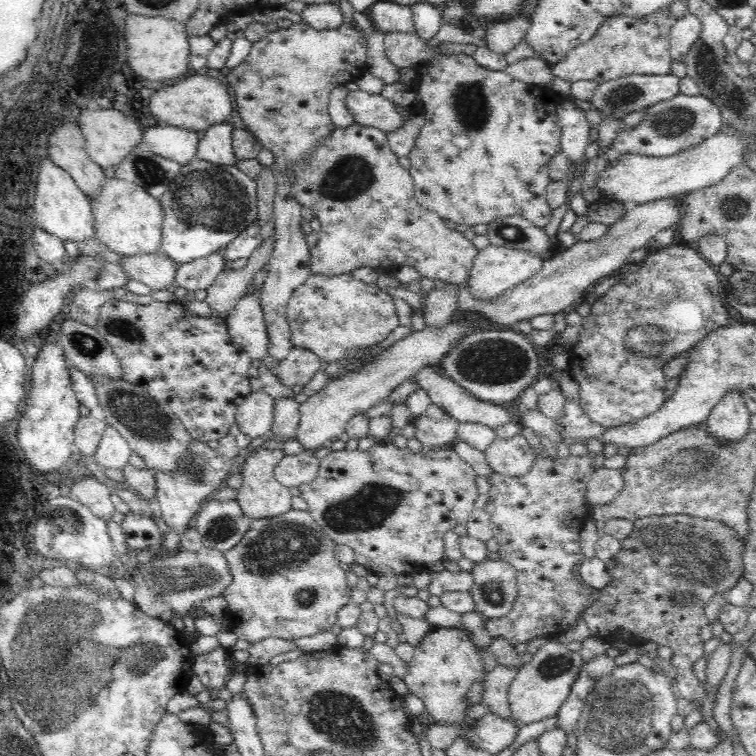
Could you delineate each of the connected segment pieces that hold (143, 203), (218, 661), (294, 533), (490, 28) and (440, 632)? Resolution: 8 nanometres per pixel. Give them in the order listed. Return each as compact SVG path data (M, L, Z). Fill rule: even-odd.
M117 176L106 178L100 196L90 202L95 218L95 236L110 250L123 256L152 254L161 250L164 209L160 199L152 196L145 188L120 180Z
M220 645L212 652L193 656L192 669L206 688L225 688L226 678L230 674L226 666L226 650Z
M292 509L278 516L252 519L242 540L225 552L233 576L233 581L222 594L227 602L223 617L230 630L238 639L250 643L268 637L293 640L328 632L338 622L338 610L351 600L350 588L346 585L348 570L336 557L335 546L309 510Z
M517 14L505 20L488 22L485 25L484 44L498 54L512 52L526 36L531 25L530 19Z
M434 627L415 646L413 657L408 662L408 670L403 680L408 690L418 696L425 704L425 718L435 724L457 724L460 738L468 738L477 720L466 723L468 716L468 692L476 682L483 682L488 673L484 669L482 655L478 647L470 639L464 628Z

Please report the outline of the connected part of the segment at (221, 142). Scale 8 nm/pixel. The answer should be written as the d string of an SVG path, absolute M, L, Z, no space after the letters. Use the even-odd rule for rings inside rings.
M231 121L210 126L206 132L202 132L196 158L214 164L234 165L237 158L232 145L232 132L234 124Z

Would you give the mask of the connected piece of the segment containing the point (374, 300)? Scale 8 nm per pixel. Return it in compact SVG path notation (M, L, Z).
M351 273L338 276L311 274L294 290L287 305L291 343L314 352L322 364L333 364L351 351L374 347L400 326L393 297L374 283L356 280Z

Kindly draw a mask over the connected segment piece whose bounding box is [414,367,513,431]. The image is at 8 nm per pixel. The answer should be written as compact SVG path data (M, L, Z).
M439 367L424 368L414 379L428 391L432 403L442 407L460 423L480 423L495 431L513 422L512 416L500 405L473 397L457 382L442 374Z

